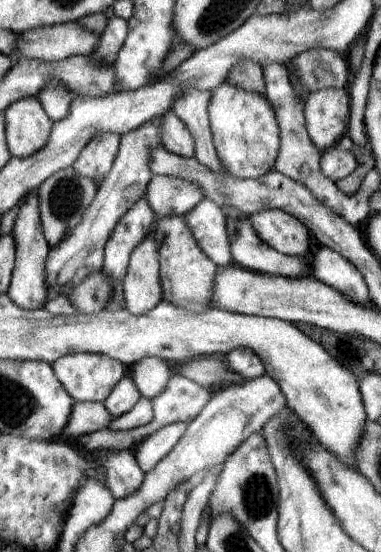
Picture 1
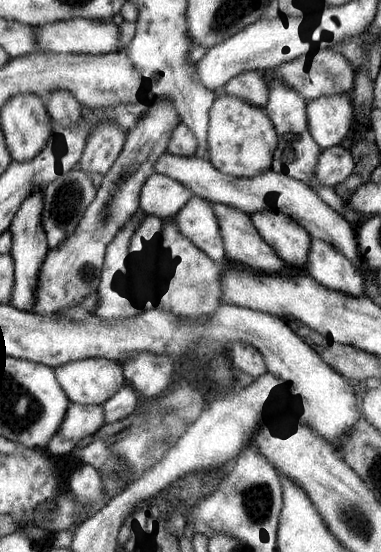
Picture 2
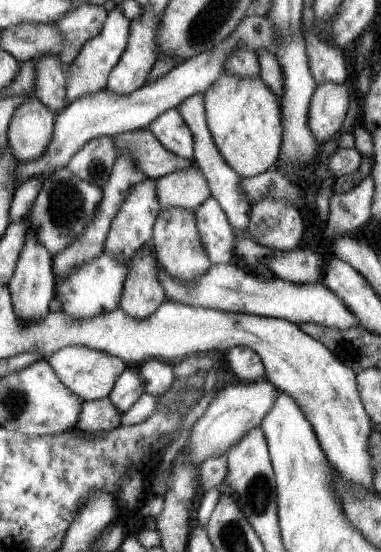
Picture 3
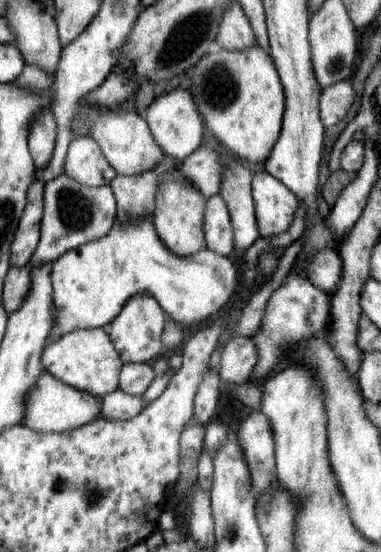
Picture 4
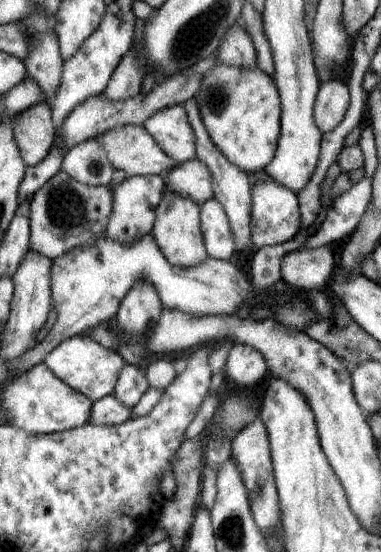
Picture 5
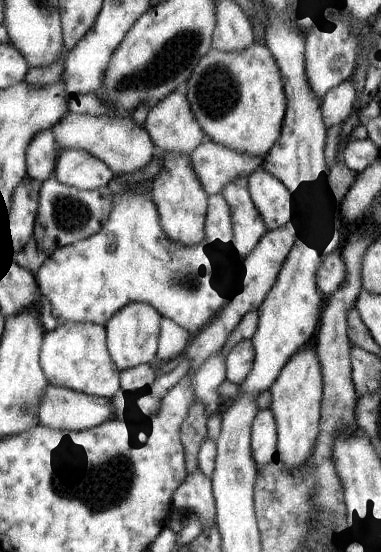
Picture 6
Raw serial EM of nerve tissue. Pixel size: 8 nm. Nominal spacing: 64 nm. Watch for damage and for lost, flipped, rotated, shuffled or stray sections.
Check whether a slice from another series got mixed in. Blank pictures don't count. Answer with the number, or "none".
none

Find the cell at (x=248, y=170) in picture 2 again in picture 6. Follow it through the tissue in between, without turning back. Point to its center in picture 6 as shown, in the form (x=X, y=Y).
(x=239, y=99)

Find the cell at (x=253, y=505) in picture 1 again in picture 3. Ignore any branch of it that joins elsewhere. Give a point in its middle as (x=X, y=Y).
(x=249, y=474)

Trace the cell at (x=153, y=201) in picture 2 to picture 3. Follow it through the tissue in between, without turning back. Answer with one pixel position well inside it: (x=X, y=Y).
(x=187, y=189)

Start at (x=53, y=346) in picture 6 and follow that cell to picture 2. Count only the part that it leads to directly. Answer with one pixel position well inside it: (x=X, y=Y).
(x=88, y=381)

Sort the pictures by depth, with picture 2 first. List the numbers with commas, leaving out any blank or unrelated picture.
2, 1, 3, 5, 4, 6

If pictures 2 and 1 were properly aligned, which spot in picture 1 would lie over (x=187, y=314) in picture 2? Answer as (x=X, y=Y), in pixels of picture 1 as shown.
(x=189, y=318)

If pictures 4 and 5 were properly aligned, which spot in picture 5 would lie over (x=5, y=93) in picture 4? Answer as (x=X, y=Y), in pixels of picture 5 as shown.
(x=5, y=99)

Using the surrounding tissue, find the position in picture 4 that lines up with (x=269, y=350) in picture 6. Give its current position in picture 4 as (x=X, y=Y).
(x=268, y=347)

